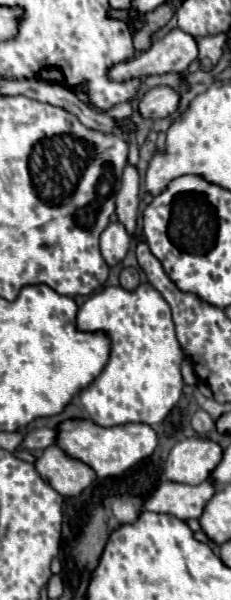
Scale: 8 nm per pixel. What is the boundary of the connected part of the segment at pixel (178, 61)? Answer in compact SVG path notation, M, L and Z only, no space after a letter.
M174 29L162 39L152 41L152 45L146 51L136 53L136 57L130 57L120 65L112 65L112 69L108 69L108 77L112 77L112 81L130 81L174 71L182 73L196 57L198 45L194 37Z

